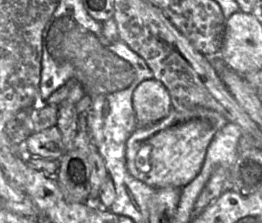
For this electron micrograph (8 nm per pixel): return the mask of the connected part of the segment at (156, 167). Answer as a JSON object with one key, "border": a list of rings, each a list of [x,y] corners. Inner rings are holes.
{"border":[[[204,107],[172,108],[160,121],[138,127],[126,143],[126,166],[136,179],[155,189],[182,188],[200,172],[214,135],[228,122],[216,111]]]}

